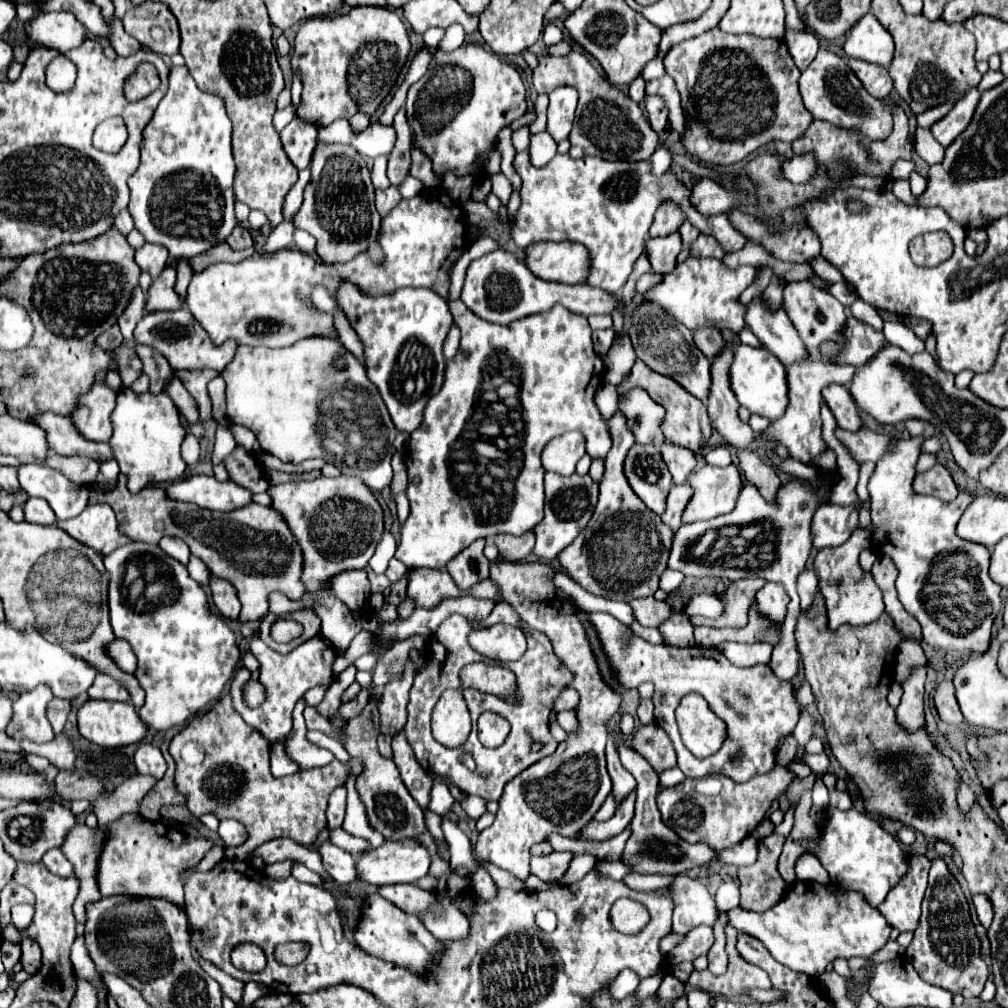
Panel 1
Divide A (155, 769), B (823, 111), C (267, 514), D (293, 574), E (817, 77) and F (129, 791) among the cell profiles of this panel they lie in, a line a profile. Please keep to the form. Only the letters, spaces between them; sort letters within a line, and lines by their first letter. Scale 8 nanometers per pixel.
A
B E
C D
F

